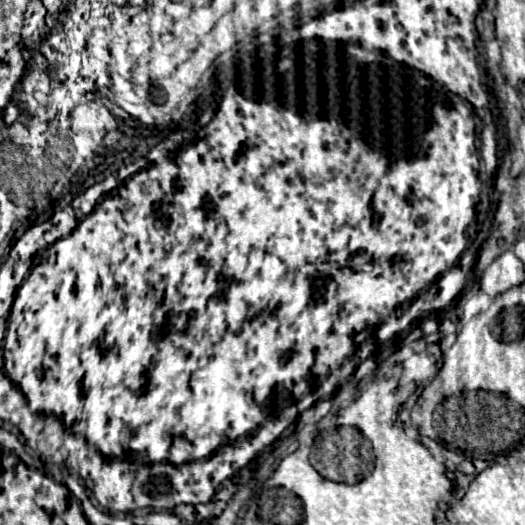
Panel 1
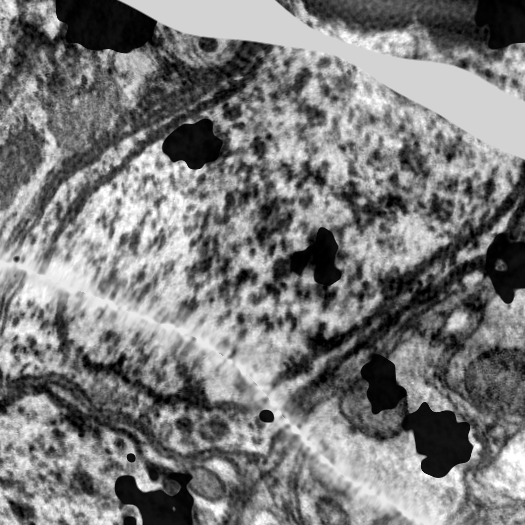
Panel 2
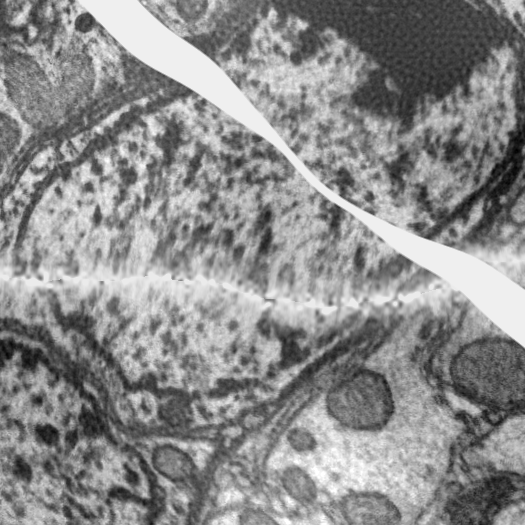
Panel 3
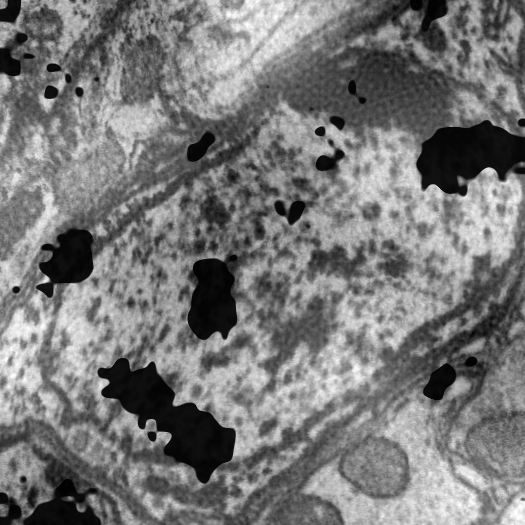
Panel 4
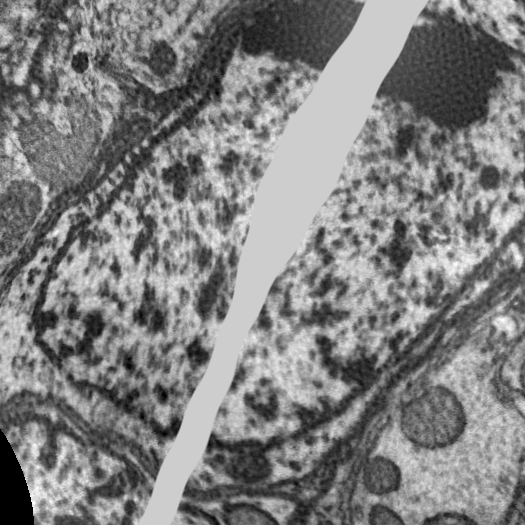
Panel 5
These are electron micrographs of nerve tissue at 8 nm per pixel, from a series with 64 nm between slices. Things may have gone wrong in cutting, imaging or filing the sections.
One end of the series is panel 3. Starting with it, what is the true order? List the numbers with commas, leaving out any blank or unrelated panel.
3, 5, 1, 2, 4

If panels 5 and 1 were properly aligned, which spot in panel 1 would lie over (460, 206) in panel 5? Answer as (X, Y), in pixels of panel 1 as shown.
(390, 244)

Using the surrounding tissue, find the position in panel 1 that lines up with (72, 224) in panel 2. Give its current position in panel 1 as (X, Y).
(33, 280)

